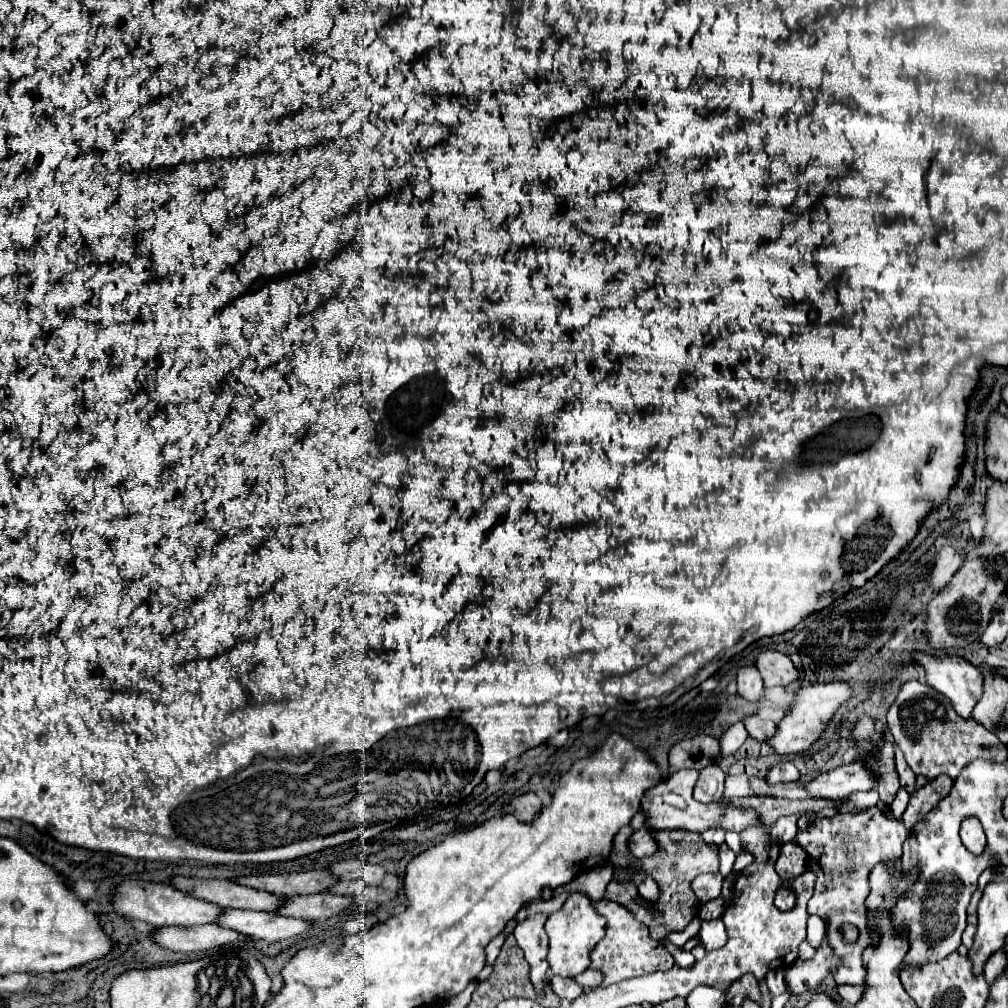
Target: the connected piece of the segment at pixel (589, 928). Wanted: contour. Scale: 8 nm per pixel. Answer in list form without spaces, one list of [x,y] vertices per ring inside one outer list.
[[[570,892],[566,902],[562,904],[562,908],[558,912],[550,914],[544,924],[546,934],[550,938],[548,962],[550,962],[550,968],[554,970],[554,974],[572,978],[572,976],[584,972],[590,964],[592,948],[604,936],[604,926],[606,926],[606,920],[600,914],[596,914],[596,910],[592,908],[592,902],[584,894]]]

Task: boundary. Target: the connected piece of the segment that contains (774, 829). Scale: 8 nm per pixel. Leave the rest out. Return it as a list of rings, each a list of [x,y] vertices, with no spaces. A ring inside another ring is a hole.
[[[782,816],[778,818],[770,828],[768,828],[768,836],[774,840],[774,842],[780,842],[780,844],[786,844],[786,842],[794,842],[794,836],[798,832],[796,828],[796,820],[798,816]]]

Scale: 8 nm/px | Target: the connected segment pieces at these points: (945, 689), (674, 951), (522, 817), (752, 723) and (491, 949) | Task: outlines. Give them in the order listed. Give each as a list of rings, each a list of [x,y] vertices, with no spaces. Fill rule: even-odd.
[[[922,650],[912,656],[926,670],[926,682],[942,692],[962,718],[970,718],[982,694],[980,670],[960,656],[932,656]]]
[[[664,936],[664,938],[662,938],[662,944],[664,944],[664,948],[672,954],[674,962],[676,962],[680,968],[692,968],[692,966],[694,966],[696,958],[694,958],[690,952],[682,950],[680,946],[672,946],[672,942],[668,942],[668,936]]]
[[[526,792],[526,794],[518,794],[512,798],[510,804],[506,804],[502,808],[504,814],[516,814],[516,818],[520,822],[530,822],[534,818],[534,814],[538,814],[542,808],[540,798],[534,792]]]
[[[758,714],[746,716],[742,722],[744,722],[748,734],[750,734],[752,738],[760,740],[760,742],[766,740],[766,738],[770,738],[770,736],[776,732],[776,724],[770,722],[770,720],[762,720]]]
[[[498,934],[490,944],[488,944],[488,948],[486,948],[486,954],[488,954],[488,958],[486,958],[486,962],[488,964],[494,964],[494,960],[496,960],[496,956],[498,956],[498,952],[500,952],[500,946],[504,944],[504,934]]]

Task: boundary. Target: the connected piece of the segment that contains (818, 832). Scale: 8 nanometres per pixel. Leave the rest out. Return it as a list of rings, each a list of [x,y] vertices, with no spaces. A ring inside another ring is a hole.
[[[876,806],[868,808],[862,814],[824,814],[816,820],[816,824],[806,830],[806,832],[798,832],[796,842],[806,850],[808,854],[808,866],[816,872],[816,888],[814,888],[814,896],[808,902],[808,914],[818,914],[820,918],[828,918],[830,920],[830,928],[828,928],[828,938],[832,948],[836,950],[836,954],[842,958],[840,968],[834,974],[836,984],[850,984],[850,986],[858,986],[864,982],[864,966],[860,960],[862,950],[868,946],[868,942],[872,942],[872,930],[868,928],[868,920],[866,920],[866,910],[864,910],[864,900],[868,896],[868,874],[870,870],[878,864],[878,862],[896,862],[902,854],[902,844],[908,838],[908,830],[904,828],[904,824],[900,820],[888,818],[884,816]],[[844,924],[854,924],[860,932],[858,940],[854,944],[848,944],[840,932],[840,928]]]

